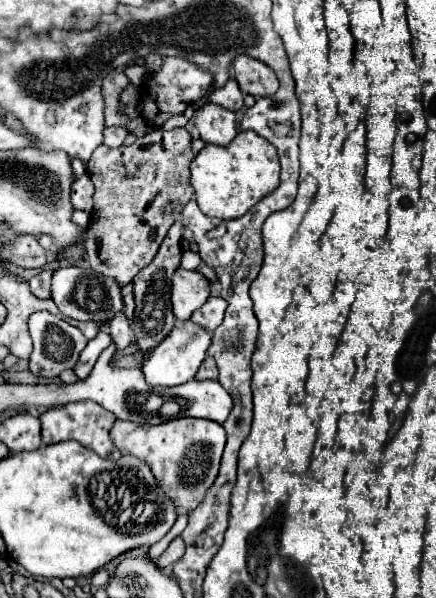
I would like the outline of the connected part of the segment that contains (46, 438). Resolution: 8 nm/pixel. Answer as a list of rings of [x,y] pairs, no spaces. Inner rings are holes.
[[[72,402],[72,404],[66,404],[66,406],[60,406],[60,408],[50,408],[46,410],[42,416],[40,416],[40,422],[42,422],[42,442],[44,444],[56,444],[56,442],[62,442],[62,440],[76,440],[80,442],[84,448],[96,452],[98,456],[102,458],[110,458],[110,460],[118,460],[120,458],[120,452],[114,448],[110,436],[108,436],[108,430],[112,428],[116,416],[108,410],[104,410],[100,404],[96,402]]]

